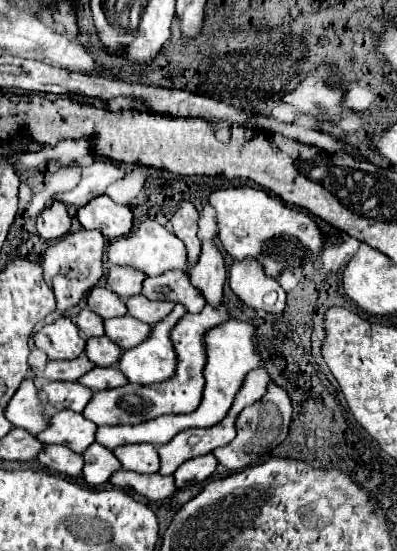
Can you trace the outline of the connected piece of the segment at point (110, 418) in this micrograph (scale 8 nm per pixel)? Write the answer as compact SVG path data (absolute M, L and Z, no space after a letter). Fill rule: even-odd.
M207 305L201 313L197 315L183 315L177 325L171 329L171 343L175 347L177 355L177 369L175 375L169 381L163 383L153 383L153 385L123 385L119 389L107 389L107 391L97 391L91 401L83 409L83 417L93 421L95 425L131 425L131 421L143 423L149 419L155 419L159 415L167 413L191 413L199 407L201 393L203 393L203 365L205 365L205 349L203 349L203 333L223 321L227 321L227 309L211 309Z

